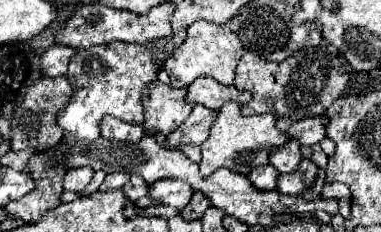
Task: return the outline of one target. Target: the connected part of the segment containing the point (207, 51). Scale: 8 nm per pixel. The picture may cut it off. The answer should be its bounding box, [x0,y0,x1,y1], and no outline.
[163,19,245,87]

